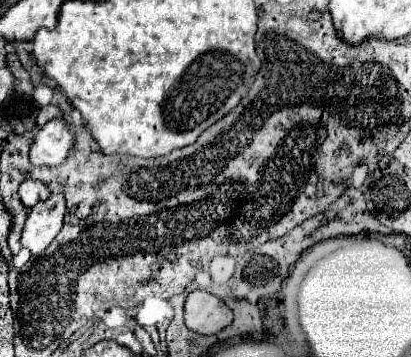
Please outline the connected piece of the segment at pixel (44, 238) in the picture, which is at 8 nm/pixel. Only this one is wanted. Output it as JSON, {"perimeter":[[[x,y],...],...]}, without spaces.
{"perimeter":[[[61,192],[51,194],[47,200],[37,202],[23,228],[21,244],[31,250],[31,254],[41,254],[63,228],[63,220],[67,214],[65,196]]]}

